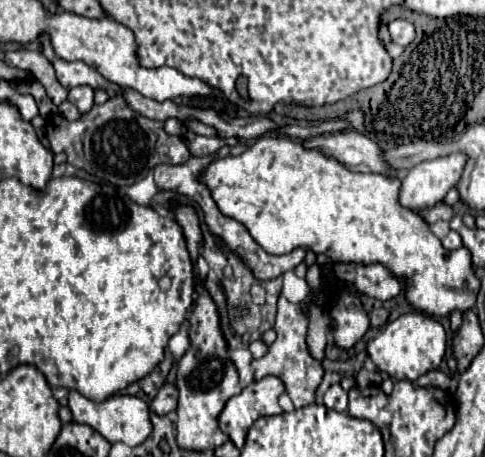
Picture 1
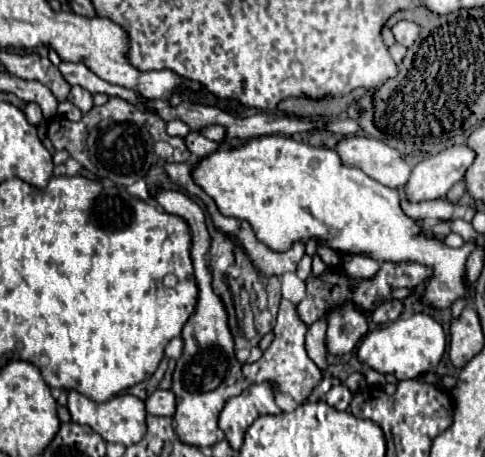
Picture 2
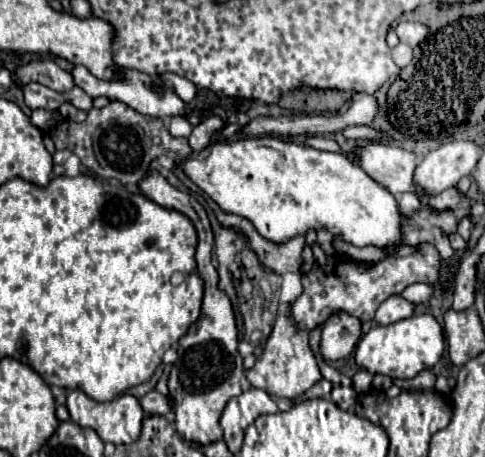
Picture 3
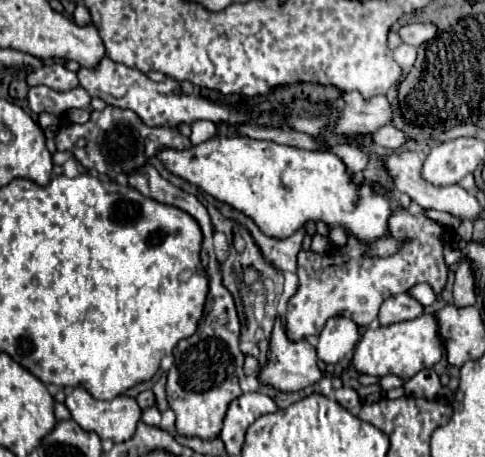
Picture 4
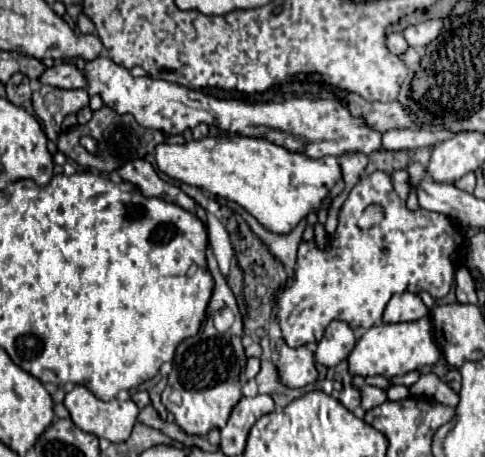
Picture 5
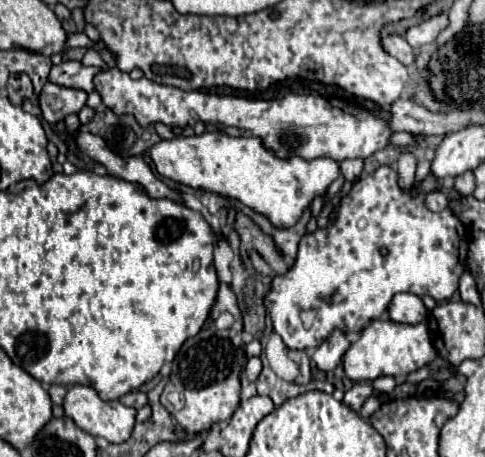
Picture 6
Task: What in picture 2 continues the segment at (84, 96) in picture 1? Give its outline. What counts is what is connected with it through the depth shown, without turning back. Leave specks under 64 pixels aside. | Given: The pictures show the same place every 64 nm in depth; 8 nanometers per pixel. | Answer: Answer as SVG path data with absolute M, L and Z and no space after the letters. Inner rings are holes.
M74 86L74 88L70 90L68 100L70 100L74 106L78 106L82 112L88 112L88 110L92 108L92 94L90 94L88 90L80 88L80 86Z

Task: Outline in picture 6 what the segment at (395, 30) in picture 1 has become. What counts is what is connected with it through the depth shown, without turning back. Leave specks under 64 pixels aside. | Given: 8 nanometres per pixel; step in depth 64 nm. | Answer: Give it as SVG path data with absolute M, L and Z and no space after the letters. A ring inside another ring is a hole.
M438 14L418 26L412 26L408 28L406 32L406 40L412 48L420 48L420 46L426 46L426 44L432 44L436 40L436 36L440 34L440 30L444 30L448 26L448 16L446 14Z

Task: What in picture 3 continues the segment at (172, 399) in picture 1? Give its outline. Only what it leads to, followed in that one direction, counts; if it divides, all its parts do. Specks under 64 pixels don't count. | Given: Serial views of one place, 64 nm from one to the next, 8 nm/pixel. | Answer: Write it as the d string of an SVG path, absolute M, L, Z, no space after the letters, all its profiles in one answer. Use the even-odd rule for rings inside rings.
M152 390L144 398L140 398L140 404L142 404L142 408L144 408L146 414L164 416L164 414L172 412L172 400L168 396L160 394L158 390Z

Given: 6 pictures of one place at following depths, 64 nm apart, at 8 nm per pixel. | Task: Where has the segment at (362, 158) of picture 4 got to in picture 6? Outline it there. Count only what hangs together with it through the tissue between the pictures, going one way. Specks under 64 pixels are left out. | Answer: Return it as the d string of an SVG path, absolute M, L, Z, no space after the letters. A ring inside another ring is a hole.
M360 158L340 162L340 170L342 170L342 176L346 178L346 182L354 182L362 174L362 168L364 168L364 160L360 160Z

